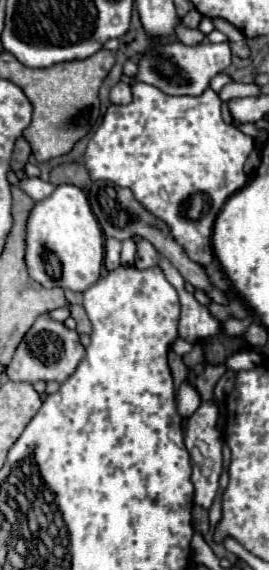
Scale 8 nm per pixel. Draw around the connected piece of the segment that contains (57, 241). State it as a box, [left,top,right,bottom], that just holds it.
[25,184,103,292]

